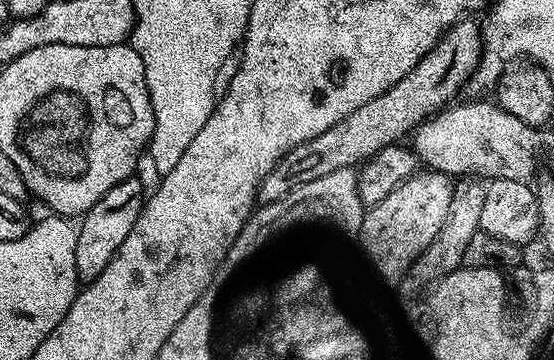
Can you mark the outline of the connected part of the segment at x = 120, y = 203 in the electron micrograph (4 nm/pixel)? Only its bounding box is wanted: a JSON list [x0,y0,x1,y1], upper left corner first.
[76,176,144,282]

